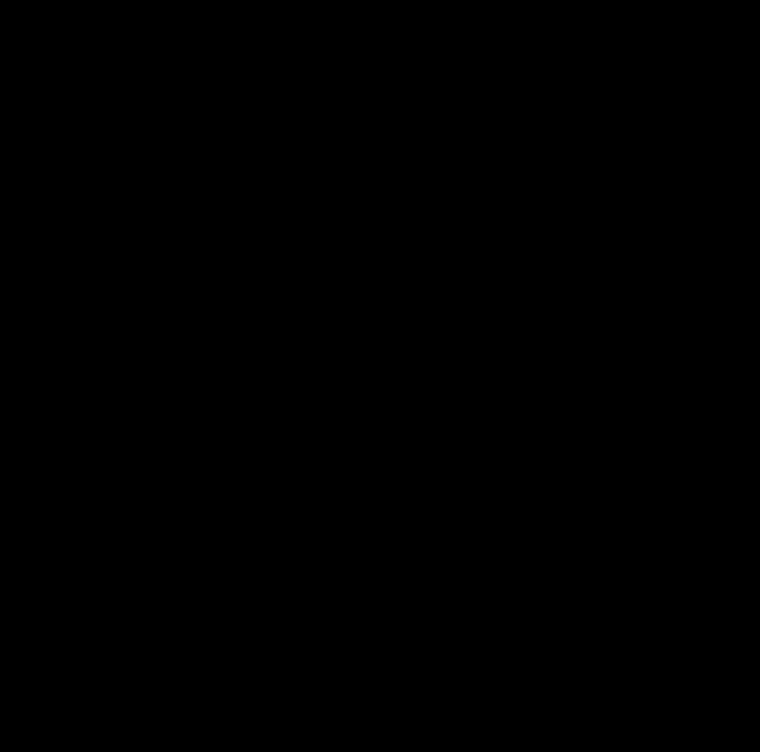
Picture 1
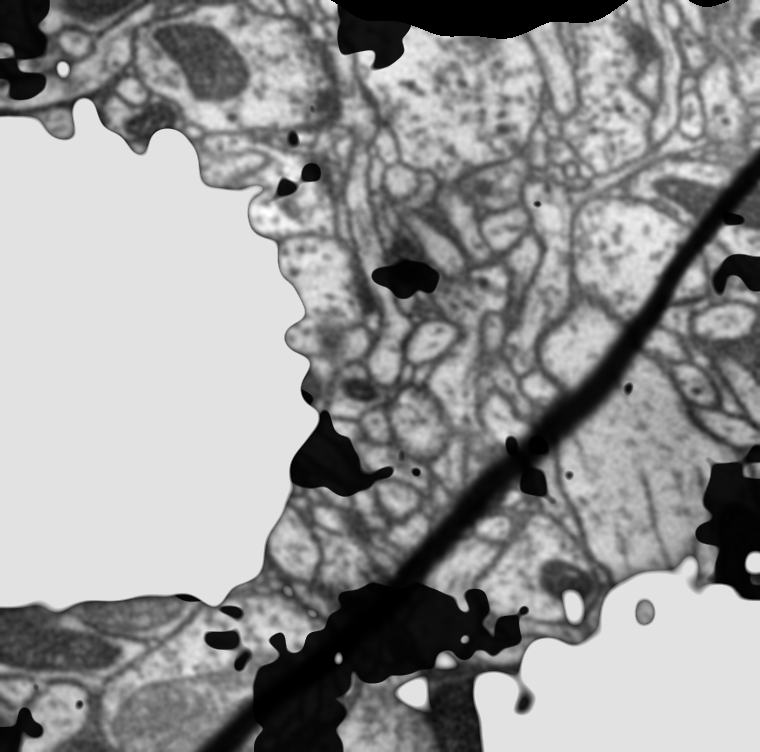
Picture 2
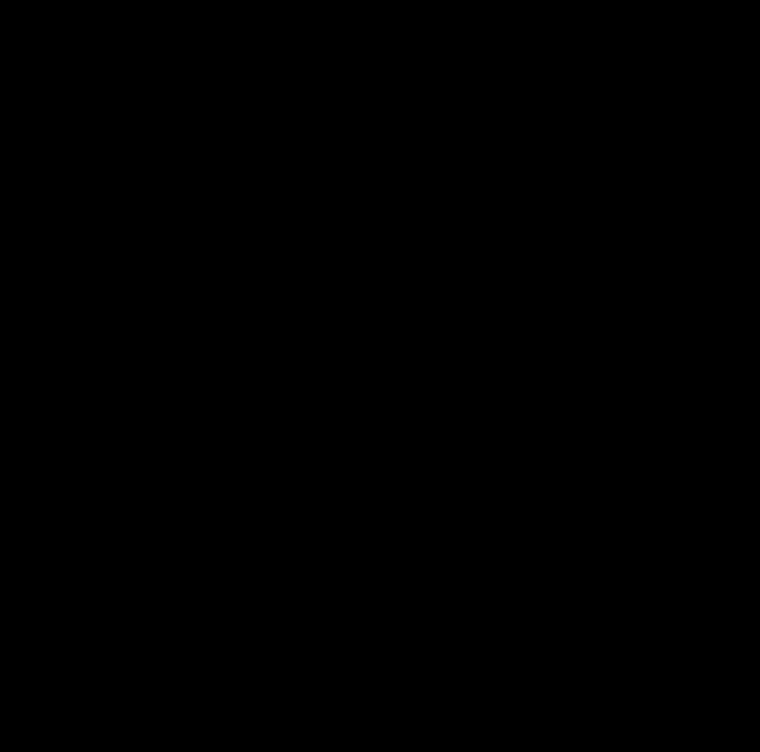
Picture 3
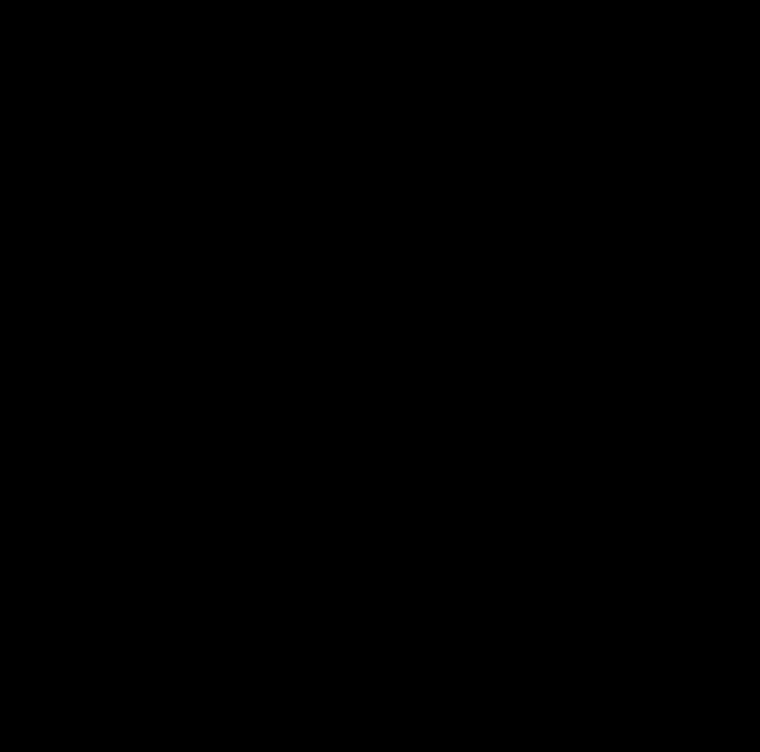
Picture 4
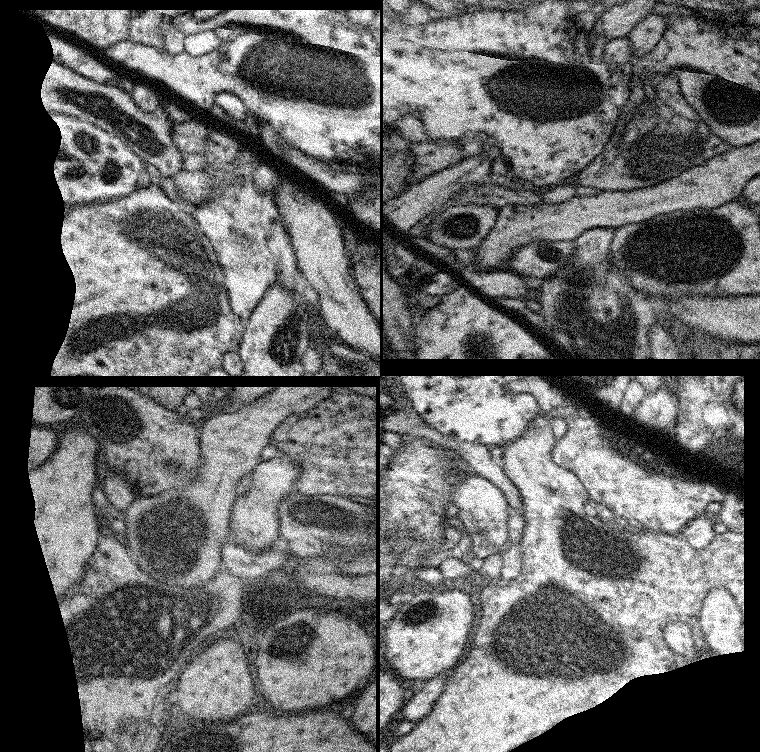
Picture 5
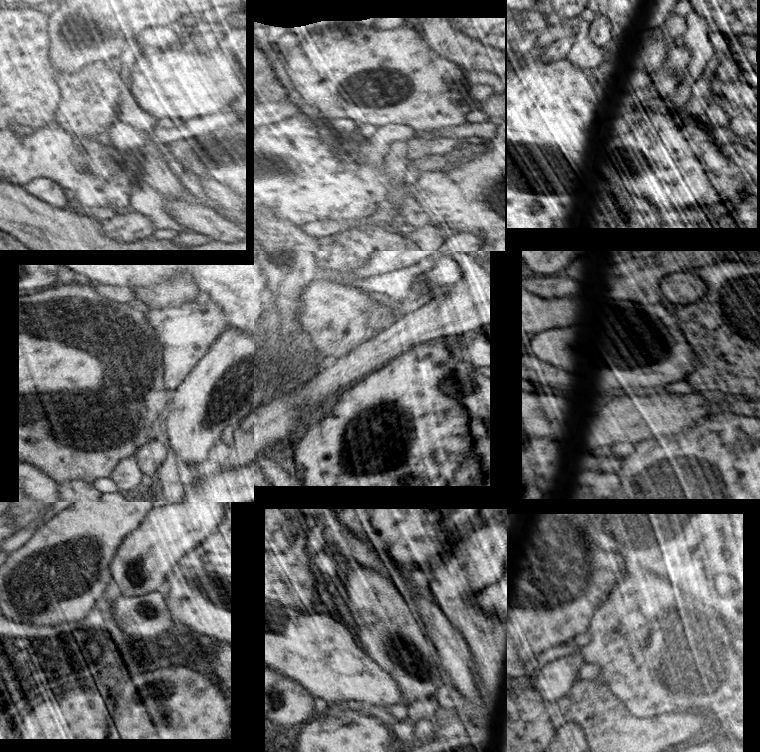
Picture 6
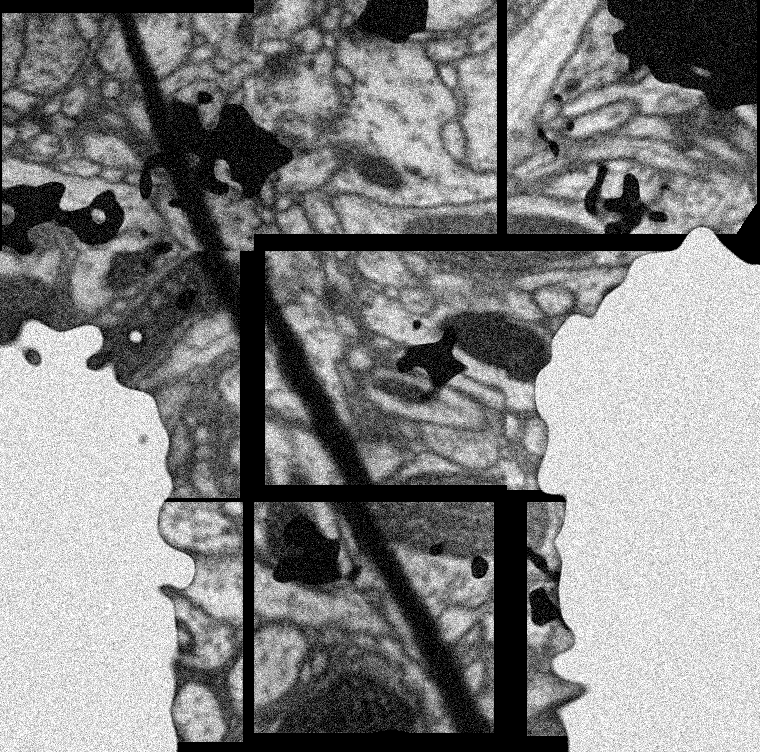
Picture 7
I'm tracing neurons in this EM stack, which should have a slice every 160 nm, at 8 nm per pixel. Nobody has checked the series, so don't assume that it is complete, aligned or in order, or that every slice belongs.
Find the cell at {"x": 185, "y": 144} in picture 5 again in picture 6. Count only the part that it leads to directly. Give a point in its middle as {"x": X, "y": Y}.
{"x": 131, "y": 227}

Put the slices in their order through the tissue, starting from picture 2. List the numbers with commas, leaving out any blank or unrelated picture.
2, 5, 6, 7

